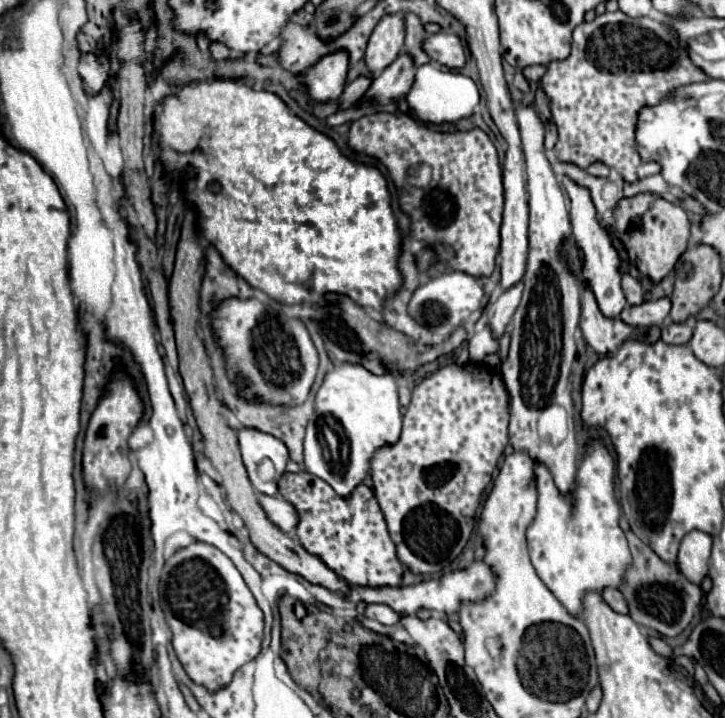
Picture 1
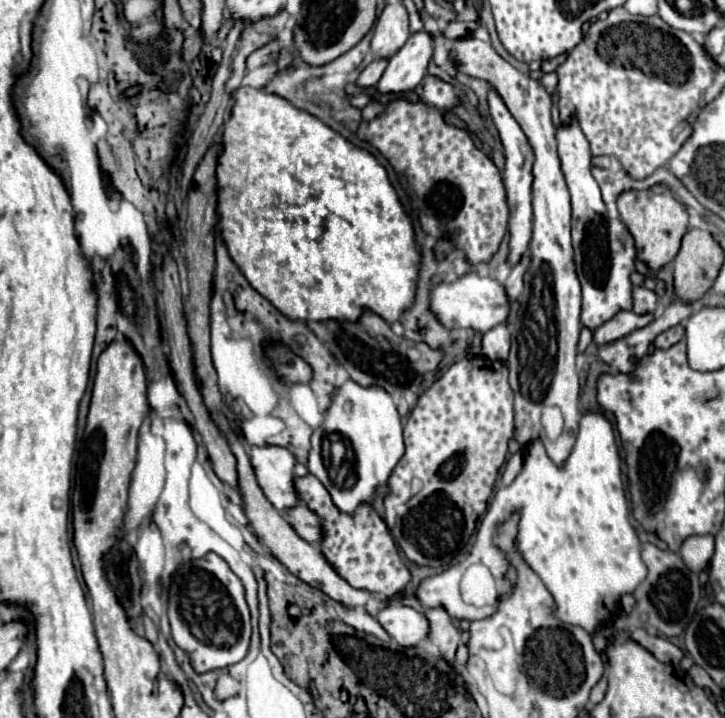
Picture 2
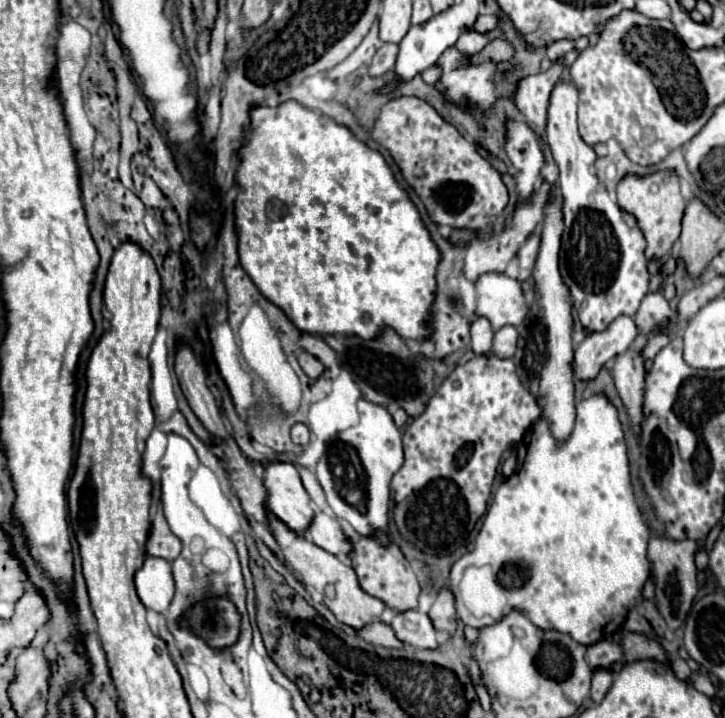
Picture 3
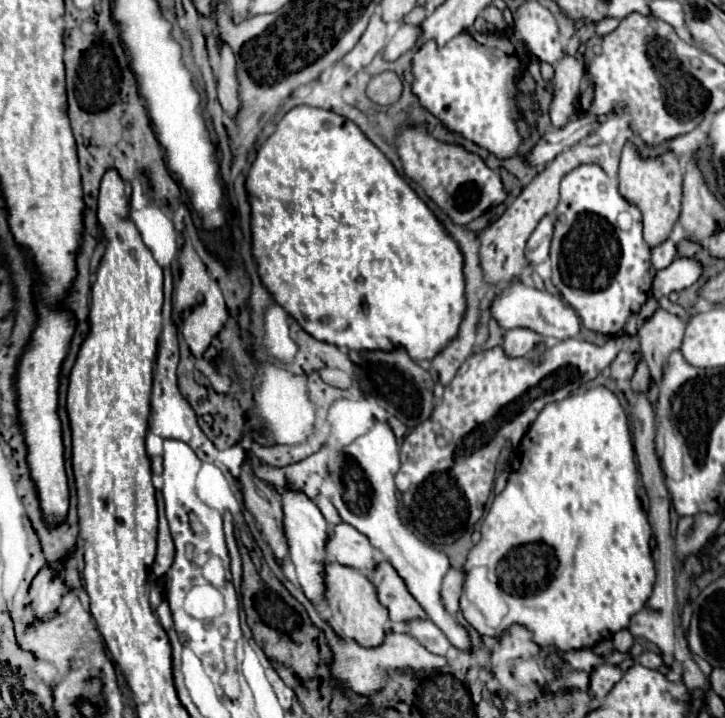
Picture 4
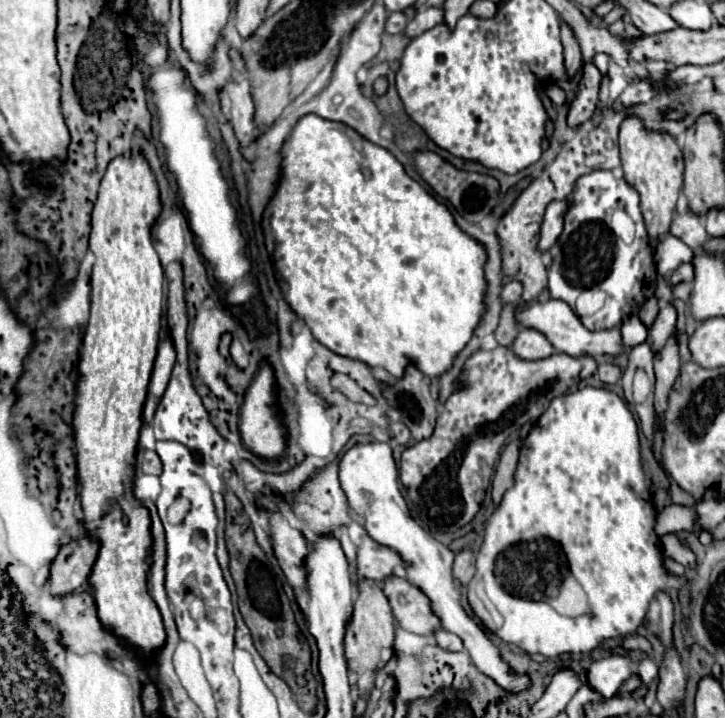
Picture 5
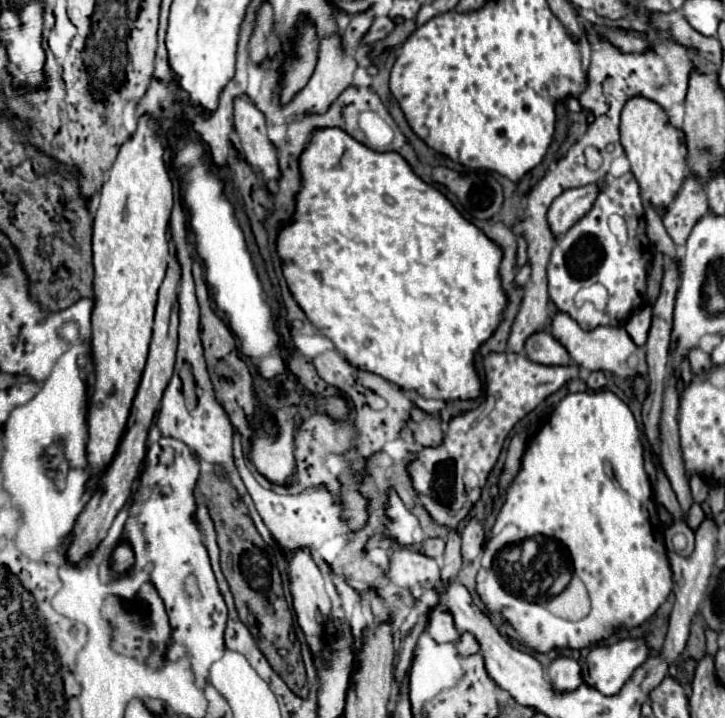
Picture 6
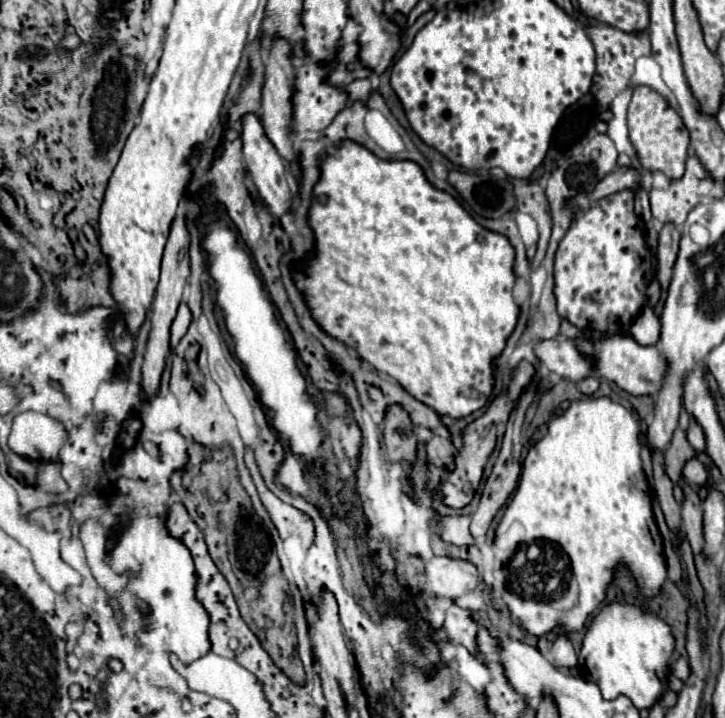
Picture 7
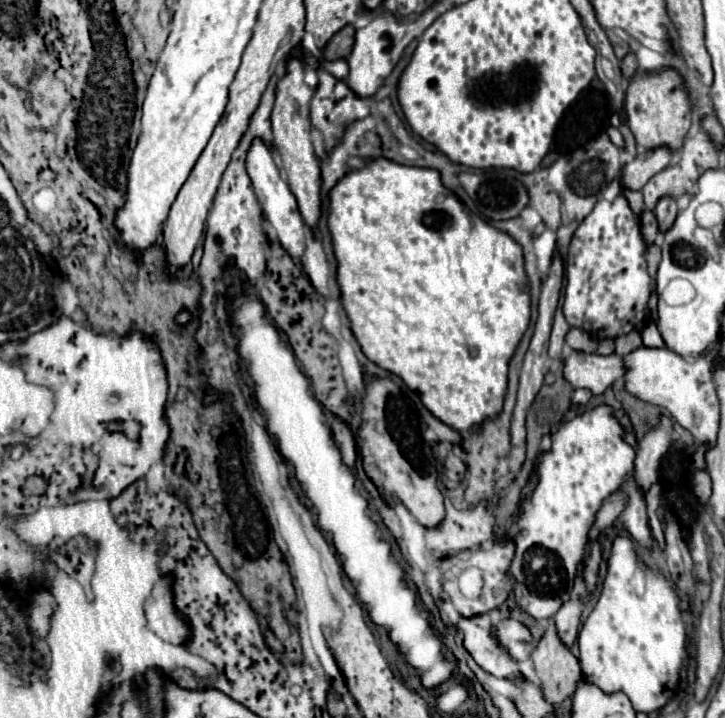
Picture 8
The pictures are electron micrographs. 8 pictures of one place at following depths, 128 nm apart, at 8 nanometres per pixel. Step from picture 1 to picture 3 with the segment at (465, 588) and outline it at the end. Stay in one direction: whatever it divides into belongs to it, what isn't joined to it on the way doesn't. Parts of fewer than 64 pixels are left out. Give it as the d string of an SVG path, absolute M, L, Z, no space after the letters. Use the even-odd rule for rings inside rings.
M596 394L578 402L576 410L578 414L574 432L562 446L556 446L556 440L542 418L530 426L516 448L516 470L496 490L482 530L476 536L474 550L464 554L452 566L448 588L454 594L456 610L464 624L474 628L482 628L484 624L484 620L474 618L462 600L456 598L458 582L468 566L490 564L498 576L500 586L508 590L510 610L520 608L538 628L570 634L576 642L586 646L600 640L610 640L626 620L630 608L642 600L642 588L650 576L650 564L646 560L650 534L634 502L628 454L618 412L604 394ZM508 580L522 580L522 584L512 584L512 588L508 588Z

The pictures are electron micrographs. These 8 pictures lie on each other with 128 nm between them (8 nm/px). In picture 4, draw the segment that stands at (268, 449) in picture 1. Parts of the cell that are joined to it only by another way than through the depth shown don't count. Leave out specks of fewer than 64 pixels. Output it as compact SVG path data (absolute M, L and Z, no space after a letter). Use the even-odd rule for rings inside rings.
M284 490L280 492L282 510L284 510L284 534L288 540L290 560L296 566L300 586L304 594L314 602L324 594L324 562L326 558L326 538L328 538L328 522L324 520L318 506L300 490Z

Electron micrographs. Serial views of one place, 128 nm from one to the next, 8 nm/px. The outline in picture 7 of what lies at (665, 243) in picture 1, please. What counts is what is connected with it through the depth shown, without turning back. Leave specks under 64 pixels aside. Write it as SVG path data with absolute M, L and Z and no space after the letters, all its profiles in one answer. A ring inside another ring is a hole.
M636 86L632 92L632 100L628 104L628 132L642 168L650 172L664 172L670 180L678 180L680 176L684 176L684 164L690 144L688 130L684 128L678 112L672 110L672 106L666 104L664 98L648 86Z

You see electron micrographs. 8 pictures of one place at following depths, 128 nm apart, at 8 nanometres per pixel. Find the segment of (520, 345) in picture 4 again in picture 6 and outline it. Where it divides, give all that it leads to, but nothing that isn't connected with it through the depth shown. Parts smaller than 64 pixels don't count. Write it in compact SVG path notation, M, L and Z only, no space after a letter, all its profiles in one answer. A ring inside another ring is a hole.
M540 330L540 332L534 332L532 336L528 336L524 350L526 350L526 356L538 364L566 366L572 362L566 348L546 330Z

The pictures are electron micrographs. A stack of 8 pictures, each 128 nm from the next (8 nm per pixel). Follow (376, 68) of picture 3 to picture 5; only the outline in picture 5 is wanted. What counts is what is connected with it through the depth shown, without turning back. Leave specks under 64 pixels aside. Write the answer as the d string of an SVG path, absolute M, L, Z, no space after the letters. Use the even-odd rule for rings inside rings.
M420 8L420 10L416 12L414 20L406 26L404 36L412 40L412 38L420 36L422 32L426 32L426 30L434 28L436 24L440 24L440 22L442 22L442 18L444 18L442 8Z

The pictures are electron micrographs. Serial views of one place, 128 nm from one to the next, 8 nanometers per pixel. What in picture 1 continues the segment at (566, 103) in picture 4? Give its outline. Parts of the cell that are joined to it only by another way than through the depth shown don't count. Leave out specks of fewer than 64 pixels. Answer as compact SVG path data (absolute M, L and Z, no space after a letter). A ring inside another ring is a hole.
M564 178L564 186L572 200L572 210L570 210L572 236L584 252L584 282L588 282L588 286L594 290L594 296L596 296L596 302L598 302L602 314L608 318L618 318L620 312L626 308L626 298L620 288L620 256L614 250L608 232L596 220L596 210L594 210L588 190L580 188L570 178Z

